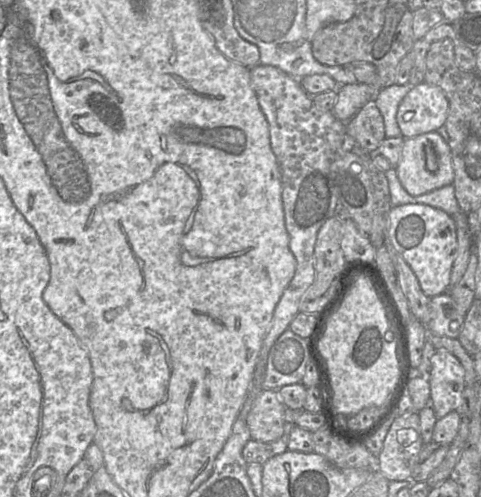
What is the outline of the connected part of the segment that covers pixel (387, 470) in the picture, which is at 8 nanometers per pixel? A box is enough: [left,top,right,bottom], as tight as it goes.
[378,412,424,481]

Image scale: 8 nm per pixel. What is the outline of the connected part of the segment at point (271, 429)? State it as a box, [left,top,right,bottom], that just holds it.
[246,390,293,443]

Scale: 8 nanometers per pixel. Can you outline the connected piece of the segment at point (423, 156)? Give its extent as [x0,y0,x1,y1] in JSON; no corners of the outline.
[394,129,454,196]

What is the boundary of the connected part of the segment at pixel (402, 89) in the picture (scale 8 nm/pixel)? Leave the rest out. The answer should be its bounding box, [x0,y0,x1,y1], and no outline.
[374,84,410,138]

